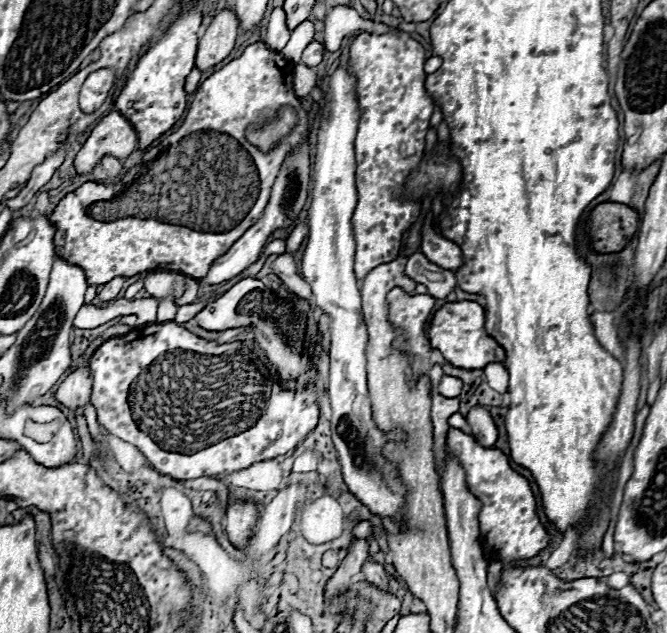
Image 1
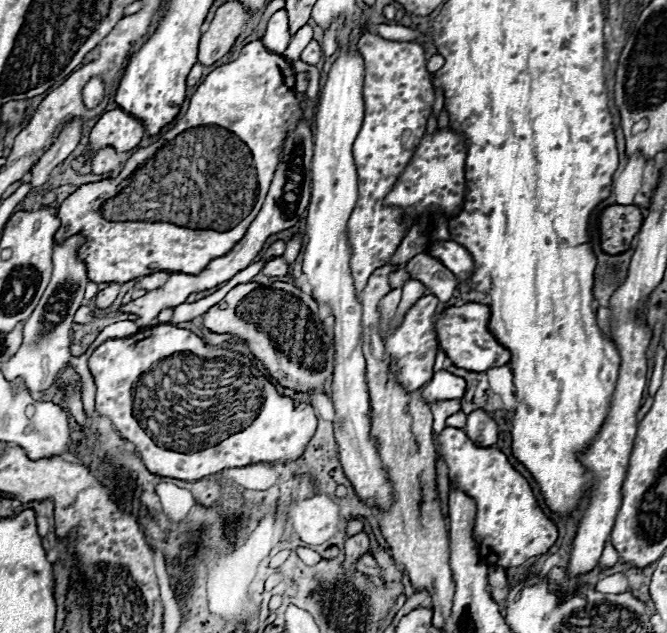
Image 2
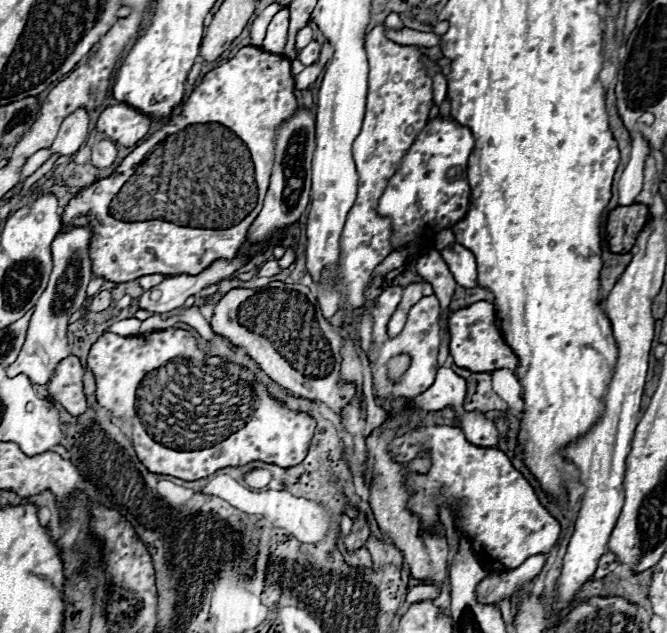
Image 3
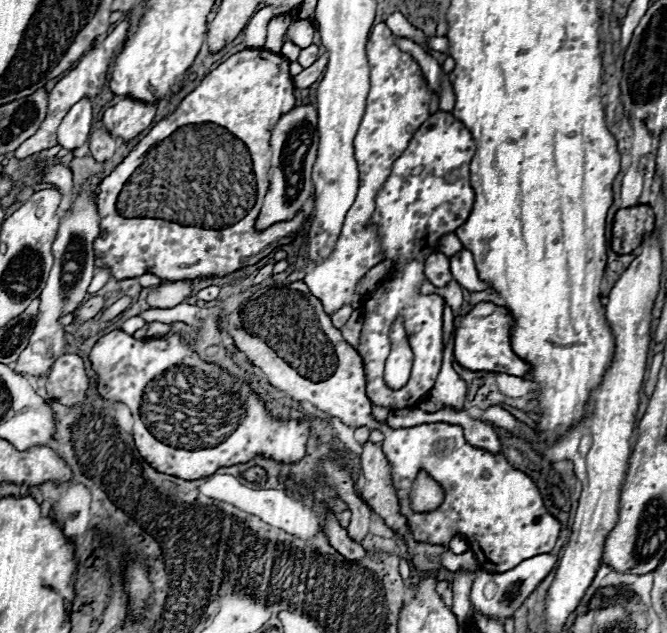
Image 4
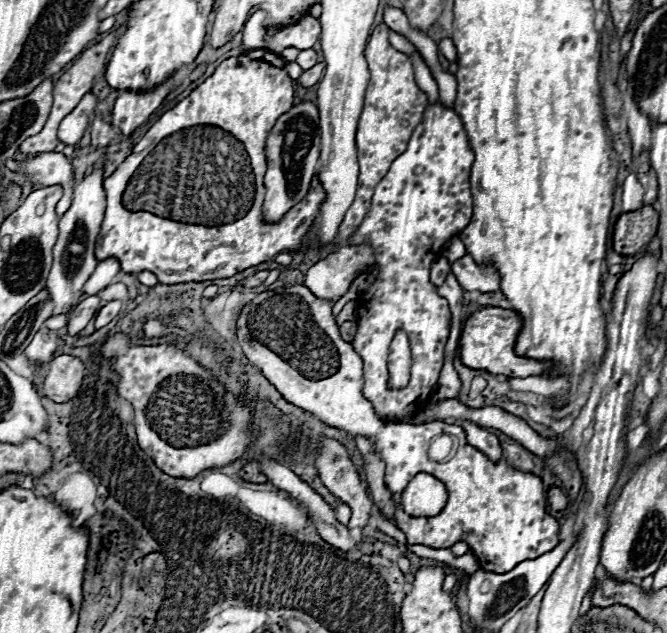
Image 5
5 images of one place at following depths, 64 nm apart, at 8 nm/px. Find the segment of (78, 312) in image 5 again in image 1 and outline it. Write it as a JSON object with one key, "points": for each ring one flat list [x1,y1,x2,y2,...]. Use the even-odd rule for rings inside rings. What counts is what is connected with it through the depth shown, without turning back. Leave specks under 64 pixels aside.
{"points":[[114,278,114,280,110,280,108,284,104,284,104,288,102,288,102,292,100,292,100,300,102,300,102,302,114,300,116,294,122,290,124,280,126,280,126,278]]}

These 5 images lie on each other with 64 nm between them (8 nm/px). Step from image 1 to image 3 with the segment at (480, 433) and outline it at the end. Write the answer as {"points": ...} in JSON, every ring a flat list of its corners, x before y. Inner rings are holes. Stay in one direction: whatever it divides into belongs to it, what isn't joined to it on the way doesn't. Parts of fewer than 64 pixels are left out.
{"points":[[466,412,462,426,466,438,480,448,494,448,498,444,496,424,482,412]]}

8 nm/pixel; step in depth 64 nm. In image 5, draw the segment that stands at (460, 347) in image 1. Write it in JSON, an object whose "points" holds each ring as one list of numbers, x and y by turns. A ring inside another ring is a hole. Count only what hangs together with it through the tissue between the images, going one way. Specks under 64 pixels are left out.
{"points":[[486,306,468,316,460,334,460,356,462,364,472,370,486,370,492,374,502,374,508,378,540,376,550,370,550,362,538,362,524,356,516,356,514,342,522,328,522,318,514,310,504,310,498,306]]}

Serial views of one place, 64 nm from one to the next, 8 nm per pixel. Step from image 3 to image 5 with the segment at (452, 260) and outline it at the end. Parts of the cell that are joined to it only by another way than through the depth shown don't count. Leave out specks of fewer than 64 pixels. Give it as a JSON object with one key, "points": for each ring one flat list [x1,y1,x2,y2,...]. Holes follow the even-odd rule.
{"points":[[464,254,460,260,452,264,452,274,460,282,460,286,468,292,478,290,478,292,494,292,500,290,500,280,498,274,492,266,478,266,470,254]]}

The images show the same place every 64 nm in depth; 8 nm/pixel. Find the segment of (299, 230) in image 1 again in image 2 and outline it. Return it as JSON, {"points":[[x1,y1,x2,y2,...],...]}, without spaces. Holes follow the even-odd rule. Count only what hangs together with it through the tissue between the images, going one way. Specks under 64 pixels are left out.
{"points":[[294,234,288,242,286,242,286,252,284,252,284,260,288,262,294,262,298,252,300,252,300,246,302,246,302,236,300,234]]}

